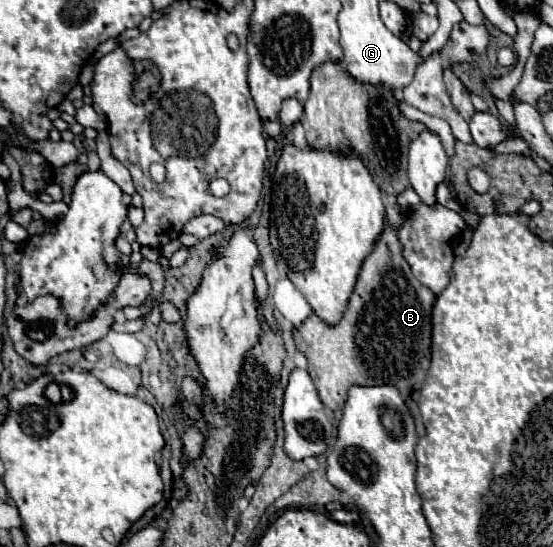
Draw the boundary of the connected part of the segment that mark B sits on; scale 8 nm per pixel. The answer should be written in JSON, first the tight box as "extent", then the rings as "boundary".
{"extent":[295,225,435,435],"boundary":[[[385,225],[371,253],[361,265],[353,295],[349,297],[345,319],[337,325],[327,325],[315,313],[311,313],[299,327],[295,327],[295,343],[305,353],[309,363],[309,375],[317,387],[321,401],[329,409],[343,405],[347,389],[351,385],[383,385],[391,383],[399,387],[407,399],[415,417],[417,435],[425,435],[421,423],[417,395],[423,387],[423,379],[431,363],[431,313],[435,305],[435,293],[423,287],[409,269],[409,263],[401,255],[401,243],[397,229]]]}

